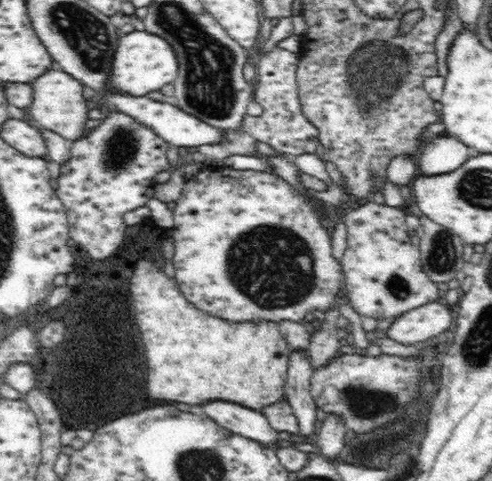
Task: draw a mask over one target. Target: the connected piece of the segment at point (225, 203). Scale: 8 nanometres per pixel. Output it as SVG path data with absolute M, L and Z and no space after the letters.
M227 166L203 167L197 175L185 181L181 195L175 200L173 207L173 241L175 241L175 255L173 279L179 286L184 299L197 309L224 319L225 321L299 321L311 311L329 311L331 307L339 305L339 293L345 293L345 273L341 271L339 261L333 257L331 251L331 237L325 227L321 225L313 207L299 191L292 189L286 181L276 177L274 173L254 170L235 170Z

